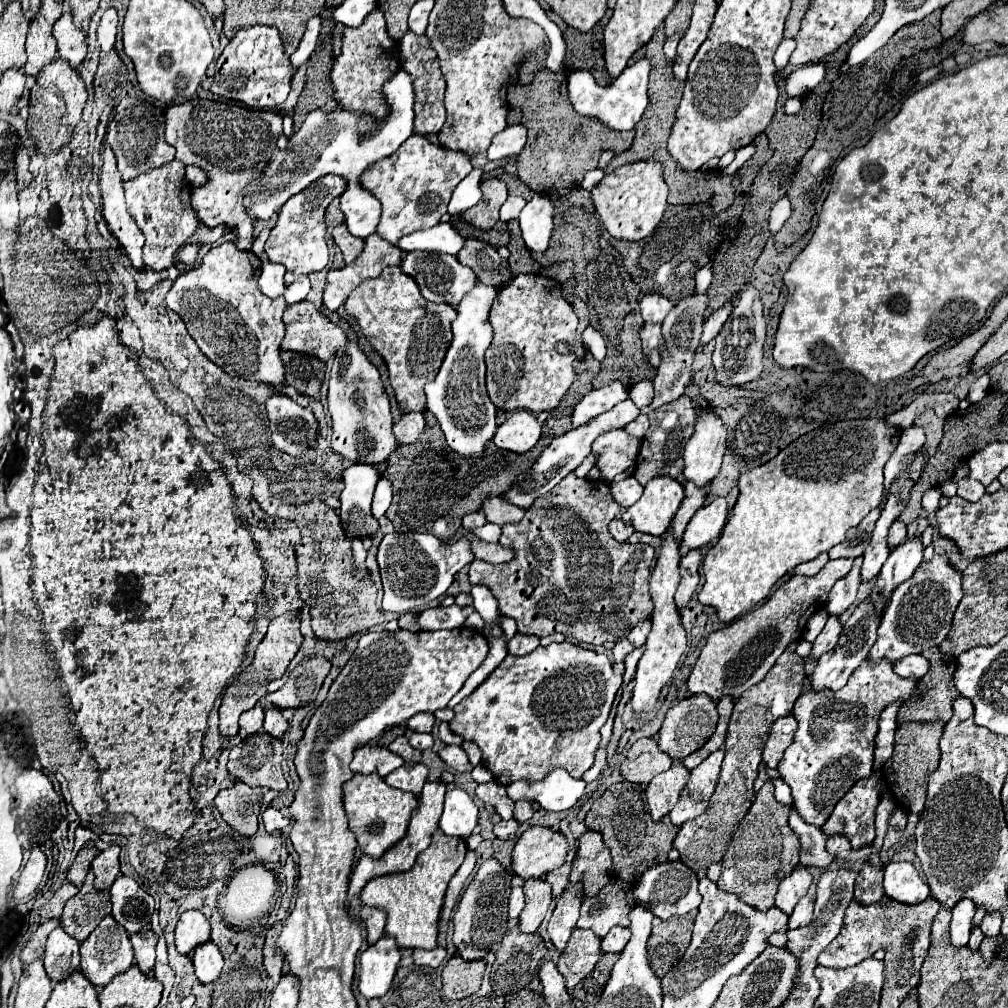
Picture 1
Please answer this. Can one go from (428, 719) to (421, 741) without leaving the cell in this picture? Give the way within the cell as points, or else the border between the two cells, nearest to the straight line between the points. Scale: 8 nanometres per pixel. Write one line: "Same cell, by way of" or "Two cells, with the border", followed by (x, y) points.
Two cells, with the border (408, 732), (414, 731), (421, 733), (430, 733)

